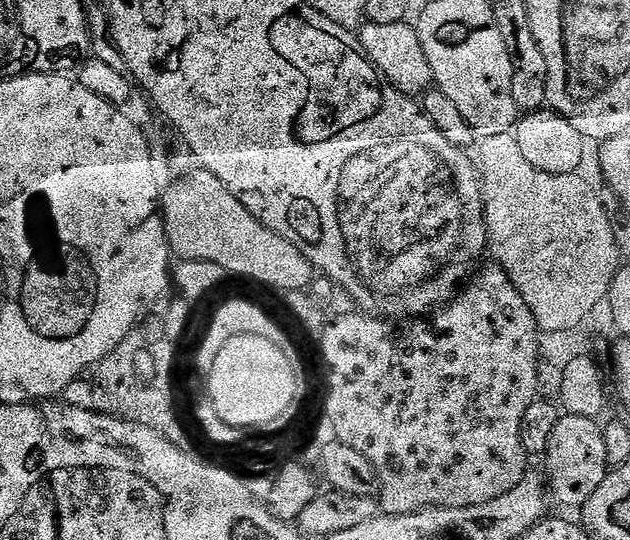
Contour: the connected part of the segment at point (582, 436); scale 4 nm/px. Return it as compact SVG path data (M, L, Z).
M565 413L558 420L558 428L554 428L554 436L550 440L546 455L546 482L555 501L557 498L564 506L580 508L587 498L594 496L594 492L610 472L604 429L597 419L586 416Z

